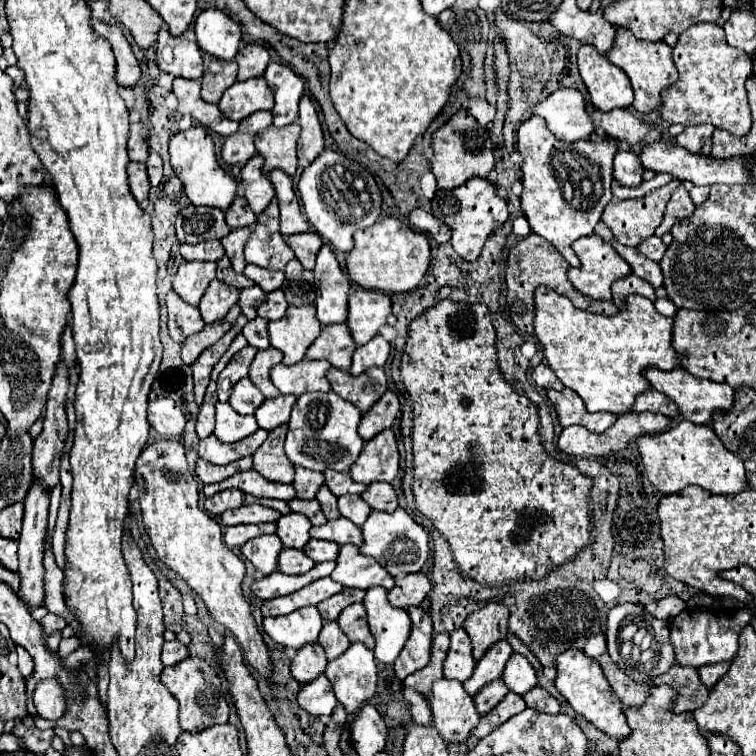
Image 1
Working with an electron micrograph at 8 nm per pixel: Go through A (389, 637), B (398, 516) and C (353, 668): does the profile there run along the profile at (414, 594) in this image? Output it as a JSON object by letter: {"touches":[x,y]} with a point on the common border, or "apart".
{"A":{"touches":[391,604]},"B":{"touches":[407,573]},"C":"apart"}

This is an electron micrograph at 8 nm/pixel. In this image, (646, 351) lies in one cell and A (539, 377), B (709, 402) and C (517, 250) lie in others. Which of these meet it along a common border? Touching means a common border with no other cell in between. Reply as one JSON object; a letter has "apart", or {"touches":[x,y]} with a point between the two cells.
{"A":{"touches":[554,373]},"B":{"touches":[657,367]},"C":{"touches":[567,299]}}

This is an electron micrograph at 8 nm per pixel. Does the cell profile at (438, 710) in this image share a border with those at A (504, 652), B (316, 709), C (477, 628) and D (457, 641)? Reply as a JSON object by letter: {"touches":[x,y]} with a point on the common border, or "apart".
{"A":{"touches":[465,690]},"B":"apart","C":"apart","D":{"touches":[452,679]}}

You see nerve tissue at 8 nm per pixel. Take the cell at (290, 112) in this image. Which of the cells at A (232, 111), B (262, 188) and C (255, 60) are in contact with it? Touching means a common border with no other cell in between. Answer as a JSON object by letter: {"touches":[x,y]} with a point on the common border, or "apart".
{"A":{"touches":[270,90]},"B":"apart","C":{"touches":[266,67]}}

